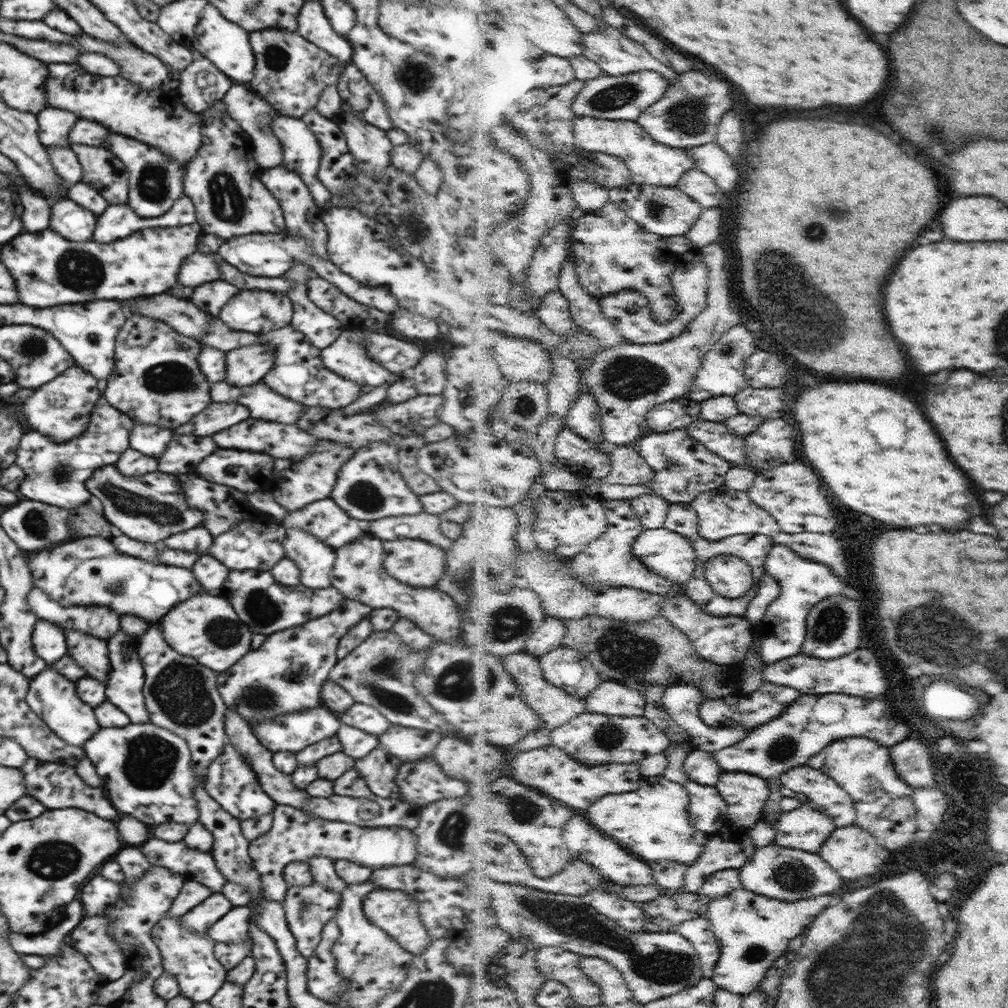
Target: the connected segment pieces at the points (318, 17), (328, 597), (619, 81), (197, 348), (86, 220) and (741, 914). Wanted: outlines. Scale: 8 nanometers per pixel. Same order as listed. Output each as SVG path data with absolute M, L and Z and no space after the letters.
M306 2L298 14L297 33L306 40L316 44L330 55L340 59L340 63L348 64L352 56L352 45L346 38L334 32L326 18L320 2Z
M265 570L232 571L226 584L217 593L230 601L233 609L238 612L240 620L250 627L253 635L264 634L266 636L272 632L283 631L320 616L329 615L338 607L342 607L342 601L346 599L332 585L321 589L311 589L301 585L286 586L278 583L272 573Z
M646 69L622 76L604 74L586 81L586 88L574 103L574 111L580 116L638 121L648 108L652 108L666 96L670 87L669 78L656 70Z
M128 314L124 326L118 332L114 356L114 372L107 380L103 398L110 406L142 424L156 425L165 429L179 428L202 412L212 402L212 383L200 371L197 358L204 346L197 339L176 332L168 323L149 316Z
M65 199L51 203L50 216L49 230L54 230L63 238L74 242L86 242L93 239L98 217L76 202Z
M744 886L732 895L713 899L708 917L714 933L722 943L722 958L712 979L720 988L749 995L757 991L780 956L790 948L790 942L810 926L822 910L834 902L832 894L787 901L762 895Z

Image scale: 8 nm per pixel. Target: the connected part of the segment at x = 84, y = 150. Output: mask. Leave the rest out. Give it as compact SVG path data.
M74 143L70 147L82 166L83 183L96 188L109 205L128 203L129 173L122 160L104 146Z

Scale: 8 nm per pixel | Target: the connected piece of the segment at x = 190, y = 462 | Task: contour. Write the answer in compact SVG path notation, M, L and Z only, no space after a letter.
M174 433L166 452L158 461L158 471L168 474L191 473L206 456L216 452L218 446L210 436L186 436Z

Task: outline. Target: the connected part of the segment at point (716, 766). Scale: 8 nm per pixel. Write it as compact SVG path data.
M700 749L692 752L684 768L686 768L686 772L688 772L691 780L712 787L719 786L722 775L726 772L722 768L722 764L718 762L716 753L706 752Z

